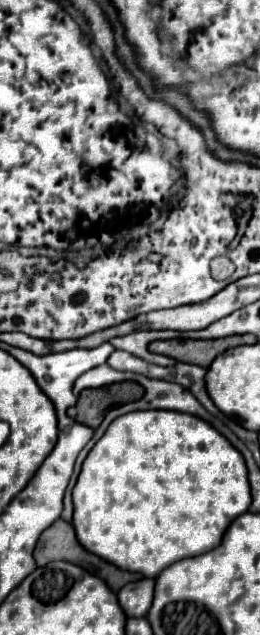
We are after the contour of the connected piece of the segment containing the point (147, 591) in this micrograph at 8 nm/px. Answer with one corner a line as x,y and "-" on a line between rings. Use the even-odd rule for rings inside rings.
150,578
126,584
118,592
118,602
128,618
146,616
146,610
150,608
150,598
154,598
154,580

